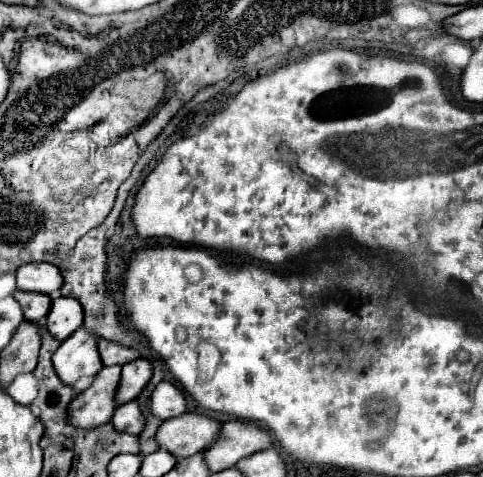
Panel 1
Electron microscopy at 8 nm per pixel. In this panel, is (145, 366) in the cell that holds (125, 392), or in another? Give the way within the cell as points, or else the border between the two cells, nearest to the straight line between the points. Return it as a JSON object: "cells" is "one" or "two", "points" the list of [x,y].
{"cells":"one","points":[[130,391]]}

